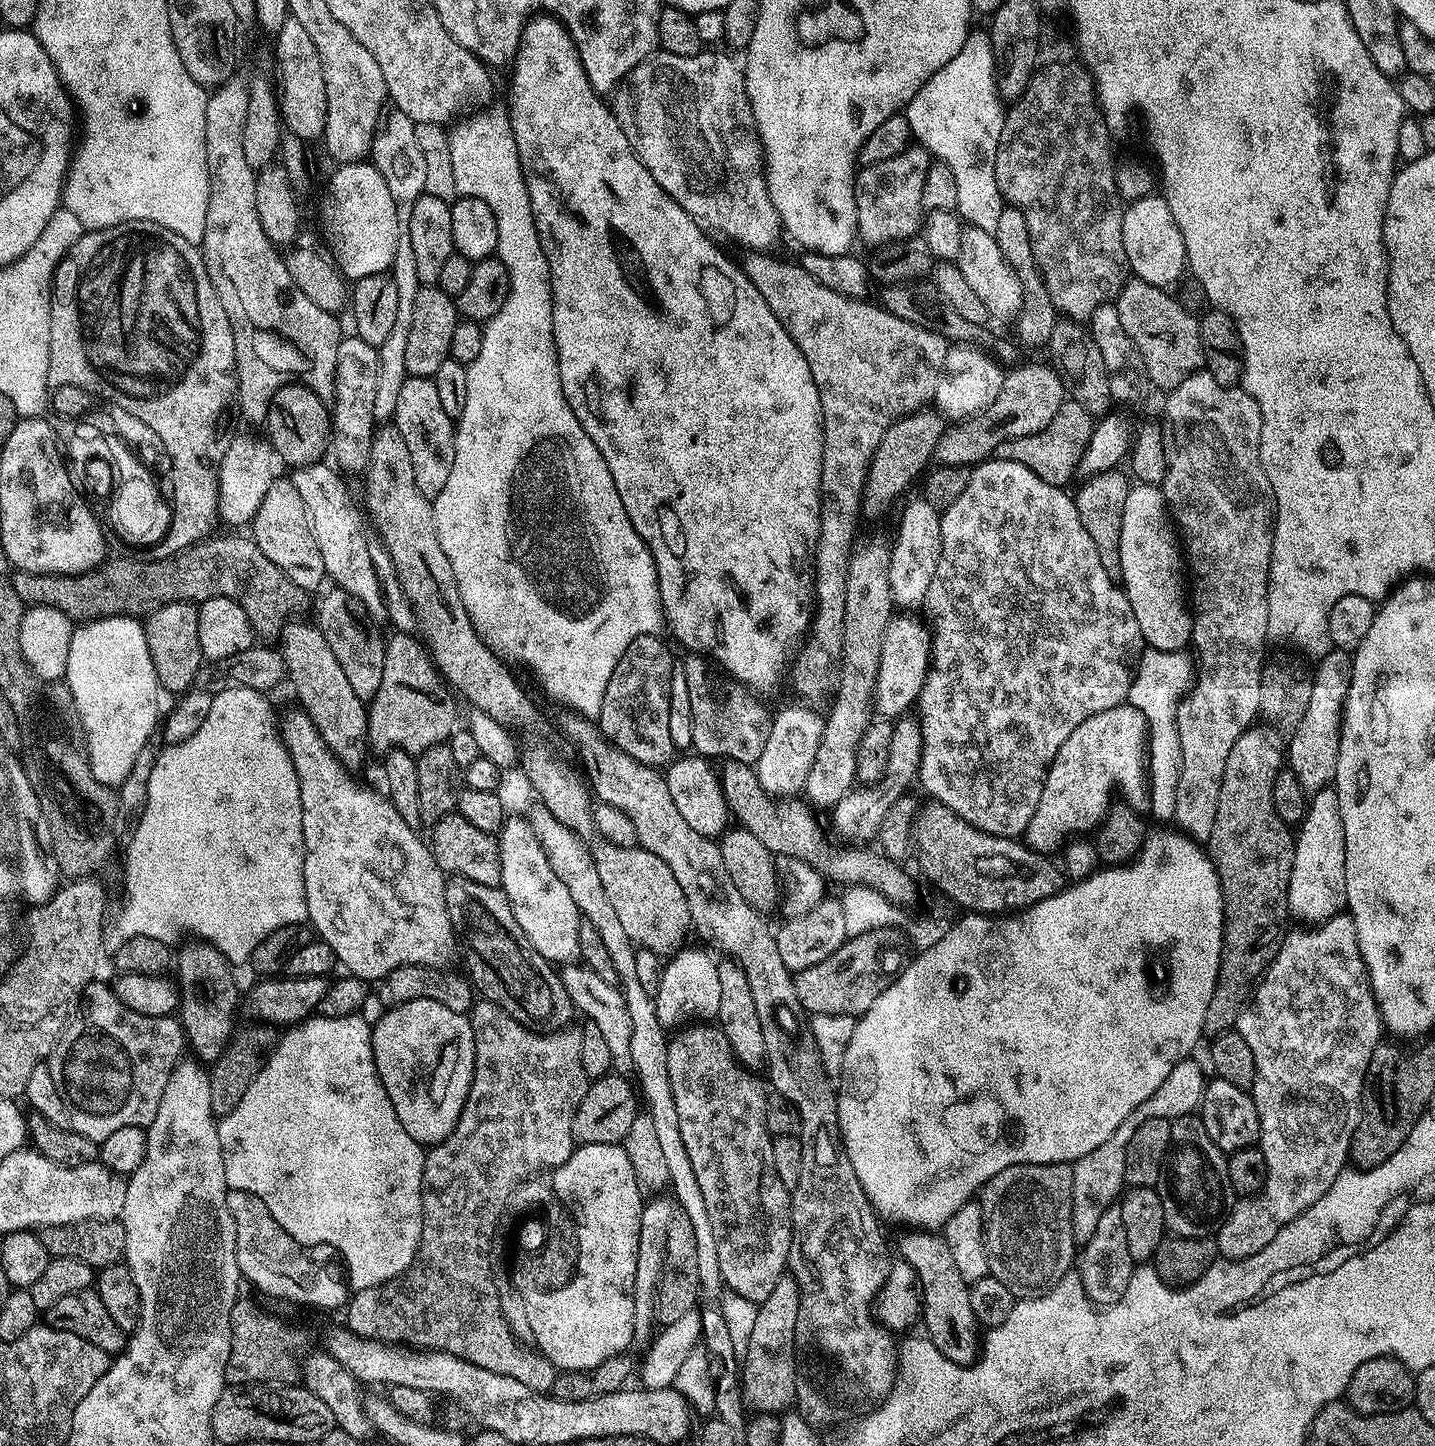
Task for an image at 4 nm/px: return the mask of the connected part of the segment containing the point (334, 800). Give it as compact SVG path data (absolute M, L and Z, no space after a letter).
M295 711L282 716L280 736L294 762L300 787L307 923L313 924L315 935L334 950L339 967L365 982L379 982L386 973L403 964L447 969L455 956L457 959L458 937L446 910L444 869L433 858L425 837L423 840L421 833L394 810L387 795L356 788L352 781L355 779L329 752L314 722L310 722L304 711Z

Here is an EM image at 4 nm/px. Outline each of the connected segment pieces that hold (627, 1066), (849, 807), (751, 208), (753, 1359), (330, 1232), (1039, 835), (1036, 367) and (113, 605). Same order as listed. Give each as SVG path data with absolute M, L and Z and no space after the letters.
M580 962L563 965L560 972L560 980L564 983L564 989L570 999L572 999L573 1009L577 1013L581 1012L581 1017L590 1019L598 1030L602 1030L602 1035L606 1037L606 1043L610 1050L612 1067L617 1073L628 1074L633 1071L631 1060L631 1030L630 1012L627 1009L626 998L621 989L607 976L599 976L593 968L585 966Z
M900 718L893 723L890 738L890 762L886 762L886 772L878 783L871 786L856 786L846 793L837 804L836 824L848 842L875 841L880 834L886 814L899 802L900 797L909 791L920 770L920 730L915 719Z
M705 50L690 58L678 58L665 51L653 55L620 81L610 107L634 154L642 166L654 174L654 182L658 182L686 214L695 218L701 228L720 232L747 249L766 250L778 234L781 235L782 225L774 202L770 202L764 177L764 147L760 144L746 94L744 69L727 56L727 51L712 51L716 50Z
M792 1275L781 1276L778 1286L758 1306L749 1349L742 1359L744 1403L756 1414L784 1414L796 1404L796 1327L800 1291Z
M313 1014L307 1020L289 1027L288 1032L279 1037L275 1048L267 1053L260 1072L246 1086L246 1094L242 1094L242 1102L234 1106L230 1114L226 1114L217 1123L218 1138L224 1151L224 1173L226 1182L231 1190L242 1190L262 1198L266 1202L266 1210L274 1214L274 1222L294 1238L301 1246L308 1244L329 1244L340 1251L344 1264L348 1267L346 1280L353 1289L369 1288L384 1284L401 1276L414 1262L416 1251L422 1238L422 1170L424 1169L425 1149L398 1122L398 1114L394 1114L394 1102L390 1102L390 1094L386 1094L386 1086L376 1073L376 1063L372 1053L372 1026L363 1021L358 1014L342 1018L326 1018Z
M1125 702L1086 718L1086 722L1062 742L1054 762L1048 767L1038 810L1034 810L1034 818L1030 818L1023 834L1028 847L1034 852L1056 854L1070 838L1079 837L1076 836L1079 832L1099 829L1113 803L1115 788L1124 795L1123 803L1127 807L1143 809L1148 803L1147 751L1148 723L1134 705Z
M1047 363L1023 364L1013 367L1005 375L998 398L994 398L994 402L990 402L988 408L979 412L977 416L970 416L945 427L942 438L938 438L938 446L934 453L937 465L949 464L968 468L981 464L995 453L998 446L1002 446L1002 442L1010 438L1022 438L1026 434L1038 434L1038 430L1050 426L1054 414L1058 414L1066 399L1064 381L1055 367Z
M247 535L218 536L194 544L191 548L176 556L169 556L166 560L109 559L99 568L83 572L80 576L17 571L12 578L14 590L18 590L18 598L22 598L25 606L38 604L50 606L54 610L62 610L62 614L66 614L66 618L70 618L74 622L105 620L111 616L146 618L154 610L174 602L199 606L210 598L225 596L238 602L238 606L242 606L242 610L246 610L246 618L250 620L253 633L261 641L279 641L283 637L286 627L284 616L290 615L303 602L304 596L306 596L305 589L299 588L297 584L292 584L290 578L286 578L282 574L282 570L278 570L278 566L274 566L274 562L270 562L270 558L266 558L266 554L262 554L262 550L258 550L258 546Z

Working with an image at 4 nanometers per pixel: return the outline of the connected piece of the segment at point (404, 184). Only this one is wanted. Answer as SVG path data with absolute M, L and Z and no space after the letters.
M392 110L387 113L382 127L376 133L370 153L371 163L386 178L386 186L390 186L390 194L396 199L398 210L398 250L394 254L390 274L394 278L394 286L398 286L398 319L386 342L378 345L380 354L380 377L378 390L374 390L374 418L378 422L388 422L395 417L398 406L398 390L402 390L408 376L406 370L406 341L410 339L410 321L414 319L414 298L422 287L418 278L418 269L414 267L414 249L410 246L410 210L419 196L425 195L429 160L424 156L422 147L418 146L415 133L416 123L406 114Z

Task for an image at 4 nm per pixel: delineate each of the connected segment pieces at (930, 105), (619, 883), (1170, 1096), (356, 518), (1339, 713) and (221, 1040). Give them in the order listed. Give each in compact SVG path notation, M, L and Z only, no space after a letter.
M977 30L969 31L966 42L962 46L962 50L958 50L958 54L954 54L954 58L950 58L950 62L946 62L946 66L942 66L942 70L938 70L938 74L934 74L930 78L930 82L926 82L926 86L922 86L922 90L918 90L918 94L914 94L914 98L908 104L908 107L903 109L902 114L910 122L913 141L915 141L919 147L931 153L933 157L947 161L950 166L954 174L954 182L958 186L958 198L956 199L955 211L958 213L960 220L967 222L975 228L995 234L998 230L998 218L1002 215L1002 210L1006 206L1004 195L998 190L998 182L994 178L994 162L998 154L998 138L1002 138L1002 126L1004 125L1004 113L1006 108L1000 96L996 93L996 67L994 66L992 43L990 42L987 31L976 31Z
M600 842L597 848L595 846L591 849L591 854L606 898L632 943L649 948L661 958L671 958L683 949L686 944L684 939L688 931L693 931L694 925L686 894L682 894L682 886L678 886L678 878L674 878L670 866L666 866L658 854L650 854L639 846L617 848L614 844Z
M1196 1058L1180 1060L1170 1070L1170 1078L1142 1102L1134 1111L1124 1119L1122 1126L1098 1146L1098 1150L1090 1150L1082 1159L1072 1164L1072 1177L1074 1186L1072 1187L1072 1229L1077 1241L1087 1242L1098 1230L1098 1220L1107 1208L1113 1207L1114 1201L1121 1195L1125 1187L1124 1171L1126 1170L1126 1146L1130 1146L1130 1138L1134 1138L1134 1130L1142 1120L1149 1120L1155 1116L1162 1116L1165 1120L1174 1121L1180 1116L1191 1116L1199 1109L1200 1100L1204 1096L1204 1086L1206 1075L1200 1069L1200 1064Z
M321 462L310 468L295 469L290 479L294 486L298 486L298 494L302 494L314 542L318 542L318 550L322 550L327 579L332 580L335 587L354 594L354 598L358 598L358 602L366 606L373 618L383 617L386 612L386 597L370 556L370 537L364 533L366 520L358 504L356 509L356 504L344 485L345 477L335 467Z
M1332 648L1315 661L1316 673L1311 673L1312 689L1302 722L1287 737L1286 764L1298 778L1305 793L1313 794L1329 787L1336 779L1340 753L1340 727L1344 725L1344 703L1350 690L1353 653Z
M194 942L196 944L179 945L180 953L174 956L174 972L180 975L178 979L178 1019L184 1025L184 1034L187 1043L196 1050L194 1053L197 1061L211 1066L216 1063L224 1049L228 1047L236 1024L236 980L232 977L233 965L213 944L207 942Z

